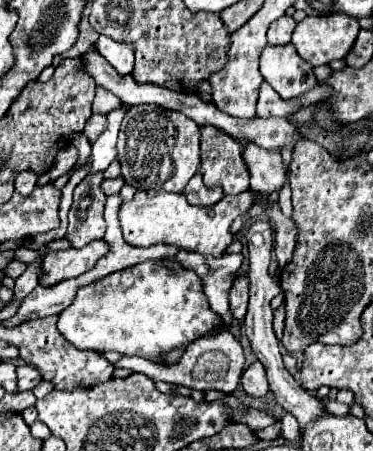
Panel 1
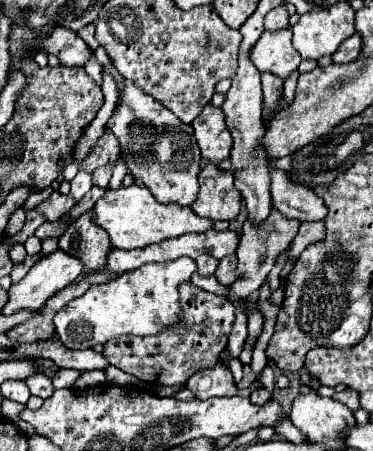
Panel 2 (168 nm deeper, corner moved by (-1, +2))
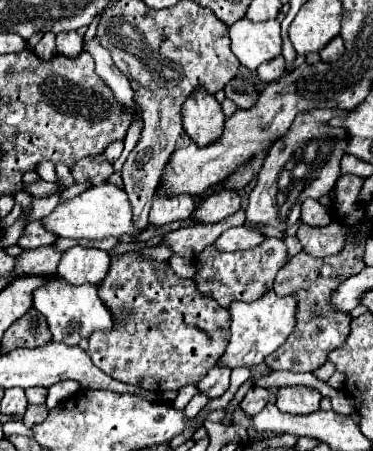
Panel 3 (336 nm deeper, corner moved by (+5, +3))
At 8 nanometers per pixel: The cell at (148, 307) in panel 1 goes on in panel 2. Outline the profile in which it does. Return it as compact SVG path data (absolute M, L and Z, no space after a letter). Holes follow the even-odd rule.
M183 256L169 262L143 264L131 272L123 272L109 280L107 284L91 286L83 296L71 300L59 314L55 314L55 330L59 340L71 350L93 348L93 344L105 344L117 336L155 336L165 326L175 326L181 322L179 286L189 282L197 272L195 260ZM85 324L89 326L89 338L85 338Z

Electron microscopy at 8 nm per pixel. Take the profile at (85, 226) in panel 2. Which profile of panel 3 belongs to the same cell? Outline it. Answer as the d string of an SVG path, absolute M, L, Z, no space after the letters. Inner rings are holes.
M71 247L65 251L57 275L69 281L71 285L99 285L109 271L111 257L107 251L99 251L93 247Z

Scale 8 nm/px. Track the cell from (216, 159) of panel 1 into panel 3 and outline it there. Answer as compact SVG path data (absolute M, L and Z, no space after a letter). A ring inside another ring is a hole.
M199 87L193 95L187 97L181 115L183 115L185 133L197 145L205 147L205 143L213 143L213 139L219 139L225 115L221 111L219 101L203 87Z

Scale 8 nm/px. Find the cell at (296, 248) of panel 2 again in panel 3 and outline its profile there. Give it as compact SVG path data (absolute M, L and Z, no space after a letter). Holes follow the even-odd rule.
M333 221L327 227L309 227L301 225L297 239L303 243L305 251L313 257L337 255L347 243L347 231L339 221Z

